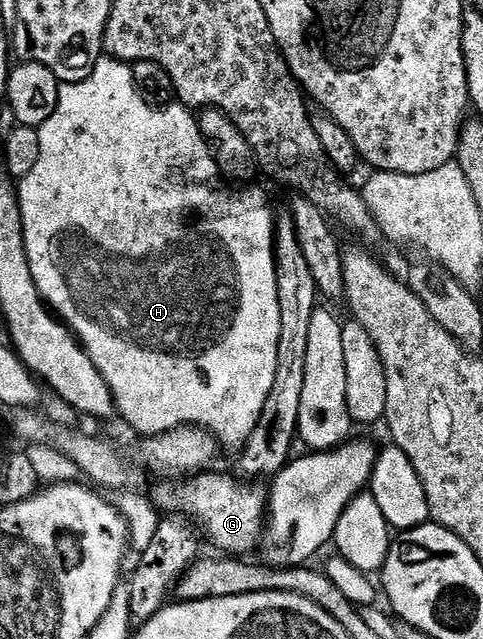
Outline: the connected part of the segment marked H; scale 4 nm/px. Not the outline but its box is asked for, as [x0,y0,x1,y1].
[17,58,279,450]

